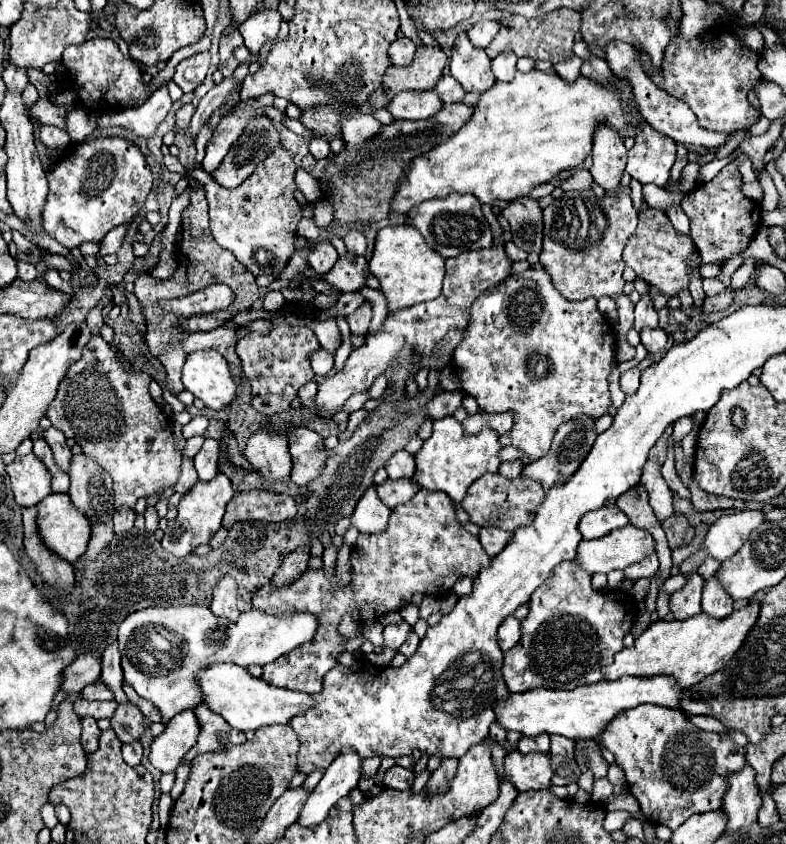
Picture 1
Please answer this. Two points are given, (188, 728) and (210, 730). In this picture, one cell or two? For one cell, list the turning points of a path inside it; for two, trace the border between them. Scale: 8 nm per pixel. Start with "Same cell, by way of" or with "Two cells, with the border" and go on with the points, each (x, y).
Two cells, with the border (182, 762), (189, 749), (197, 742), (197, 737), (199, 736), (199, 722), (193, 710)

